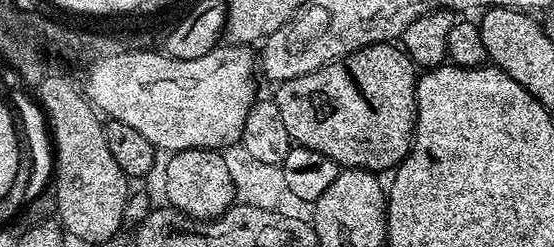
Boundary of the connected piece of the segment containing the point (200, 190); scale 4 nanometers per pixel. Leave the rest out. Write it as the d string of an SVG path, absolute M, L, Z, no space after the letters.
M192 148L174 152L167 165L167 204L195 220L214 220L235 203L231 174L220 151L212 148Z

